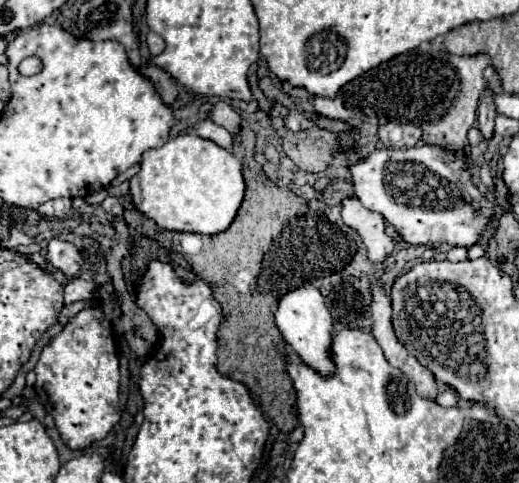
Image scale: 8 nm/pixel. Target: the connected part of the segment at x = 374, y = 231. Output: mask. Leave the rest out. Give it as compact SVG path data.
M345 197L341 201L341 215L343 221L361 235L369 251L369 259L379 263L385 261L385 257L393 251L393 241L385 235L383 215L363 207L357 197Z

